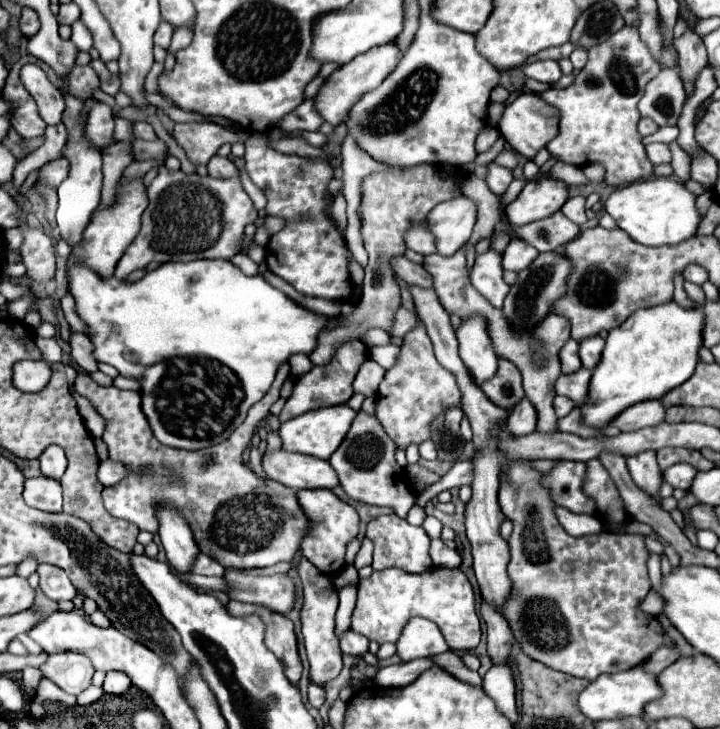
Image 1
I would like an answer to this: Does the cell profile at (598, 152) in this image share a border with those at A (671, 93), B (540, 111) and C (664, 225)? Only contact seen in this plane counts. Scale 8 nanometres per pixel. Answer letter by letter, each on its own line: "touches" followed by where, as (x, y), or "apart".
A: touches (644, 93)
B: touches (558, 112)
C: touches (635, 181)

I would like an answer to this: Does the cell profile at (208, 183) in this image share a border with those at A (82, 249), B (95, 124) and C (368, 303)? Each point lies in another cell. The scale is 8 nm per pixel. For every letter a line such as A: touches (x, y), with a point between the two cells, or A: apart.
A: touches (137, 232)
B: apart
C: apart

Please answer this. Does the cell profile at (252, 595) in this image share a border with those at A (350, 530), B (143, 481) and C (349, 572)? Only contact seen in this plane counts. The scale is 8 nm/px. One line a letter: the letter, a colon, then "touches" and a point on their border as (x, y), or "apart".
A: apart
B: touches (235, 568)
C: apart

